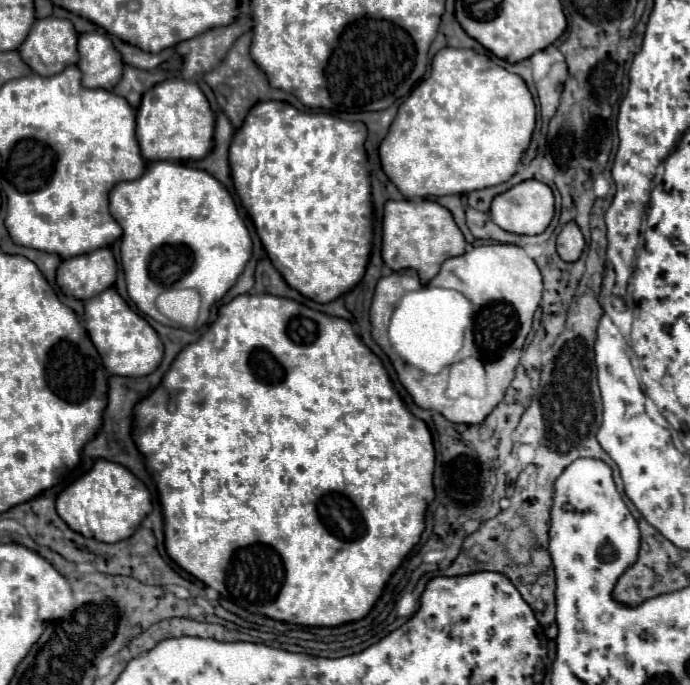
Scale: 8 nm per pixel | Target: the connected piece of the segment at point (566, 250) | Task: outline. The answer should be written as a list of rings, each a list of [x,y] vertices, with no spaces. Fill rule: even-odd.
[[[568,222],[562,232],[558,234],[558,254],[564,262],[576,262],[584,250],[584,236],[580,232],[580,228],[574,222]]]

